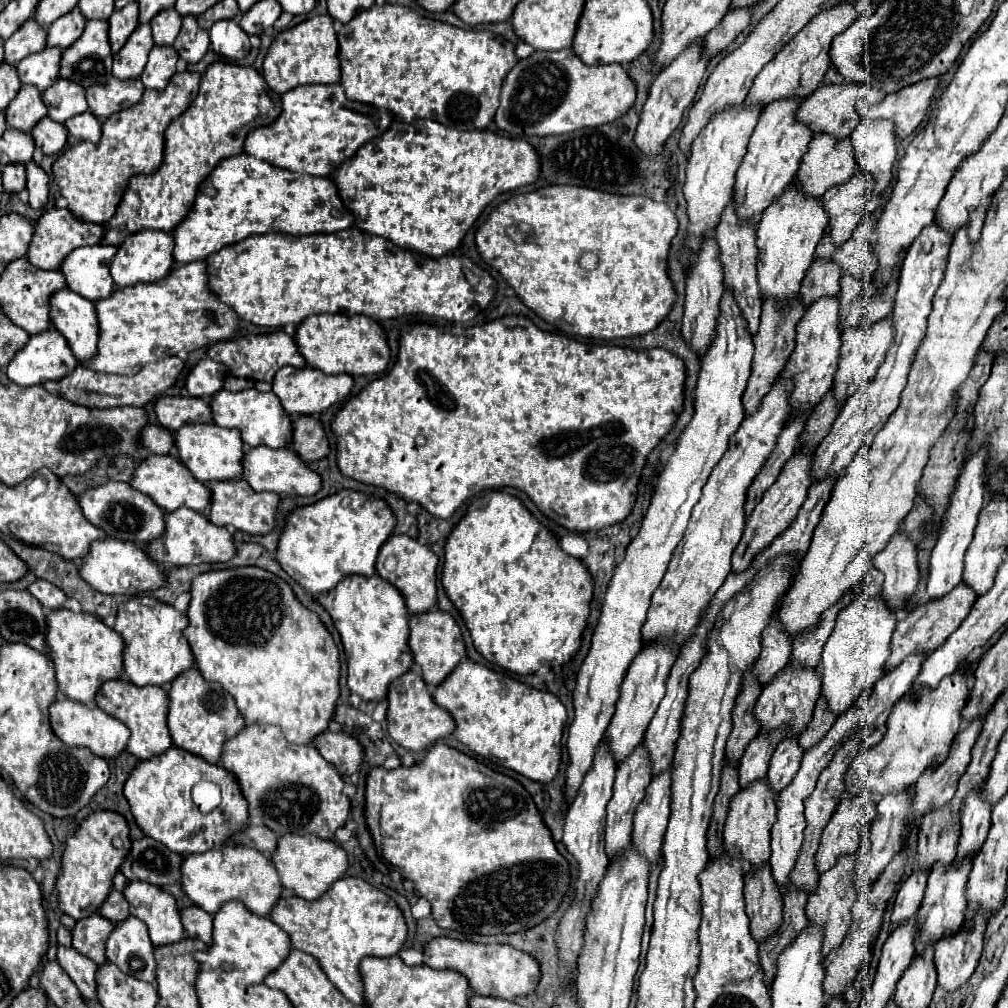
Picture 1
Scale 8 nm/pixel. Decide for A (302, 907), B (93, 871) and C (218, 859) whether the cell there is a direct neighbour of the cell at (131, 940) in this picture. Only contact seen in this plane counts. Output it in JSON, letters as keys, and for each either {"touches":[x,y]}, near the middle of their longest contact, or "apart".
{"A":"apart","B":"apart","C":"apart"}

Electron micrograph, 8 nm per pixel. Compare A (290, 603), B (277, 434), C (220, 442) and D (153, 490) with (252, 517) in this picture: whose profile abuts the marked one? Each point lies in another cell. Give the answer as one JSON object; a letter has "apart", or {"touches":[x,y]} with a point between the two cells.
{"A":"apart","B":"apart","C":{"touches":[223,480]},"D":{"touches":[211,497]}}

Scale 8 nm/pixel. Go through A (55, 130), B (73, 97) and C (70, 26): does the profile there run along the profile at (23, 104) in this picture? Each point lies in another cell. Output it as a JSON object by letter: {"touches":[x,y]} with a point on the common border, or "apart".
{"A":{"touches":[38,122]},"B":{"touches":[44,103]},"C":"apart"}

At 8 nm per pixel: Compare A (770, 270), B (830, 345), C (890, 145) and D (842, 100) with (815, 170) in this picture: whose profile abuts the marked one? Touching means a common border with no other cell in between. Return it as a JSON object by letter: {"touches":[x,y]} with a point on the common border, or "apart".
{"A":{"touches":[804,190]},"B":"apart","C":{"touches":[854,152]},"D":{"touches":[831,135]}}

